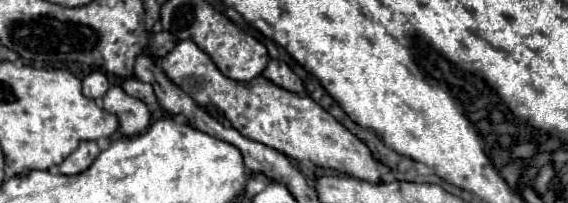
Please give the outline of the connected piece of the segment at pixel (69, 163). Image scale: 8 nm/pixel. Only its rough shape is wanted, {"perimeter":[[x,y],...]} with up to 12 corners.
{"perimeter":[[82,141],[60,163],[62,175],[76,175],[98,157],[96,141]]}

